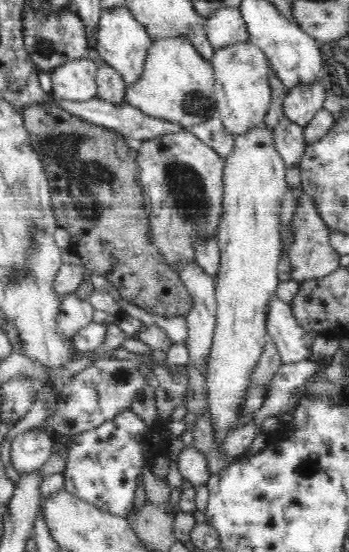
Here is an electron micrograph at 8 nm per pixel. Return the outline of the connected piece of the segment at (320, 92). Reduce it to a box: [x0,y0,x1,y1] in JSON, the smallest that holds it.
[284,79,329,126]

